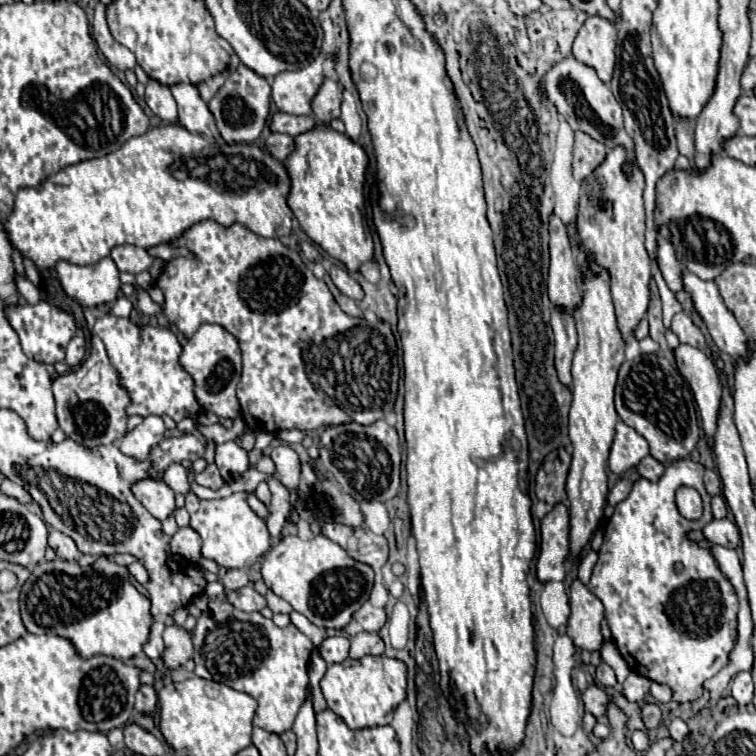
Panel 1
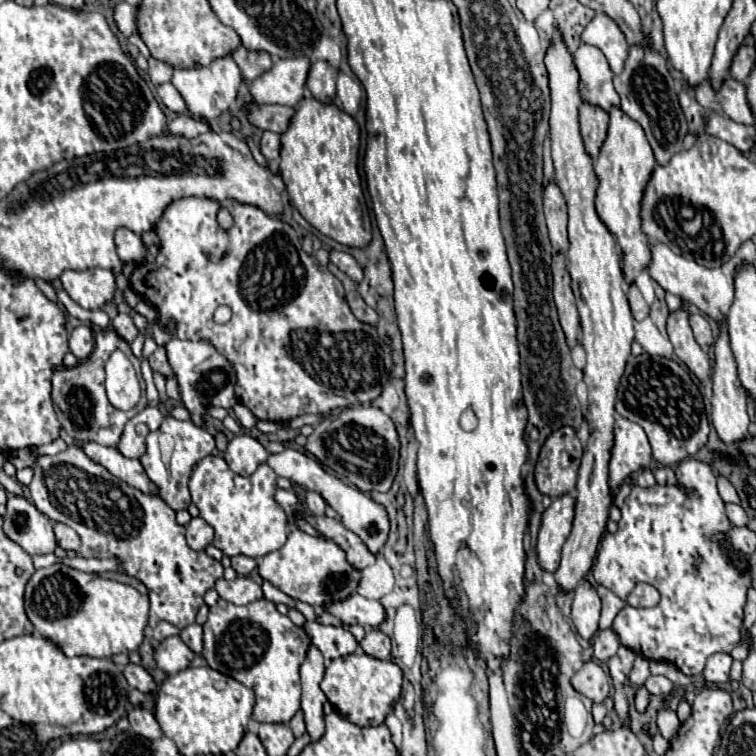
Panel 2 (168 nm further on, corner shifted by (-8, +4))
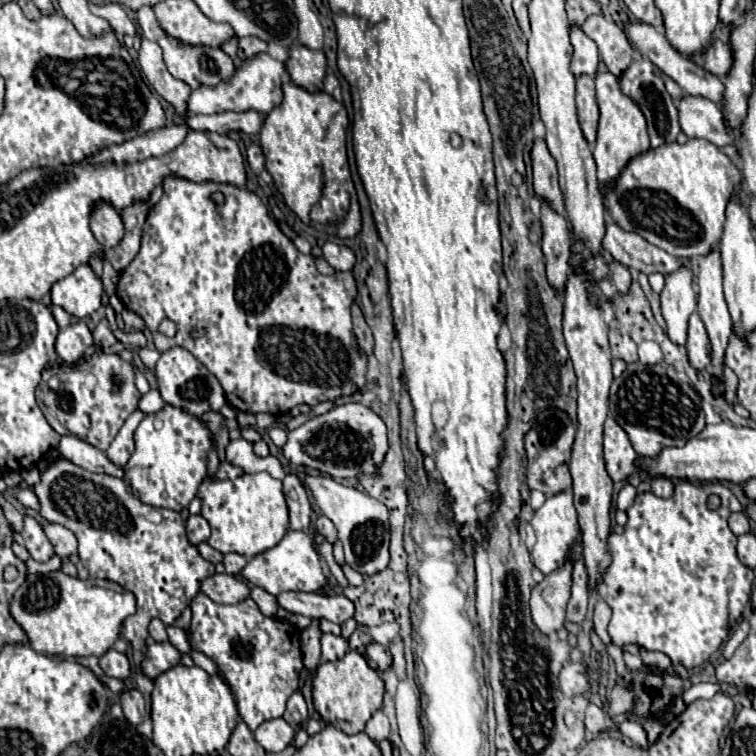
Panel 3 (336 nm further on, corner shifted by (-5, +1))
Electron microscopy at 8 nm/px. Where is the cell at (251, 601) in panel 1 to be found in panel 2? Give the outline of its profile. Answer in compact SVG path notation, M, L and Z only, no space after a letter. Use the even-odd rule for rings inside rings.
M235 577L233 581L219 579L215 583L215 591L221 599L231 601L235 605L249 605L253 601L263 599L261 585L257 585L251 577Z

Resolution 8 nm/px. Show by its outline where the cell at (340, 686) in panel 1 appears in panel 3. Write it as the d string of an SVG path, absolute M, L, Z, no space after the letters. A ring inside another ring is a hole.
M348 650L336 662L322 662L312 678L312 702L318 714L334 728L346 734L358 734L364 730L370 716L380 710L384 694L384 682L376 670L358 652Z

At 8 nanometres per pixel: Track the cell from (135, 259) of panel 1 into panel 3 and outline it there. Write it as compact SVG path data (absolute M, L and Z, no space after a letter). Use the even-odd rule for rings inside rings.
M96 202L90 214L90 230L96 242L104 248L116 246L124 236L124 224L118 210L108 202Z

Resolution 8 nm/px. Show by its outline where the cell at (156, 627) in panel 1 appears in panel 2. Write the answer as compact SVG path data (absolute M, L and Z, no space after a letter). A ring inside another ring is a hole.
M159 621L159 623L153 627L153 631L151 631L153 639L159 641L159 643L161 643L165 637L169 637L169 635L177 635L177 633L179 633L179 629L177 629L175 625L167 623L167 621Z

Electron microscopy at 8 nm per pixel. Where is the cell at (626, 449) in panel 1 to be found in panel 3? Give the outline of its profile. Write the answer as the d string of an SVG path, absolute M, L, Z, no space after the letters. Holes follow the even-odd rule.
M608 418L604 422L604 460L606 470L614 482L628 478L634 472L634 460L638 454L634 452L628 434L616 424L616 420Z

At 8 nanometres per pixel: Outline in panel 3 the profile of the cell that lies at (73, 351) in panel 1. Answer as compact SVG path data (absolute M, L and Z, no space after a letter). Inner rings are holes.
M84 322L70 324L66 330L60 330L56 338L56 354L66 364L78 362L90 346L92 346L92 332Z

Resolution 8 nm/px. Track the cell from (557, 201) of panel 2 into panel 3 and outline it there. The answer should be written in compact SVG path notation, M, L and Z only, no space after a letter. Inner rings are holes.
M534 138L532 150L530 150L530 158L532 158L532 176L534 176L534 192L542 198L546 198L556 212L564 214L564 200L562 200L562 192L558 186L558 168L556 168L556 160L552 158L544 138Z

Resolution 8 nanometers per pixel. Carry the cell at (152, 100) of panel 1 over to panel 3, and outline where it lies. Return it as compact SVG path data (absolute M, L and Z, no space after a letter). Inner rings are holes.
M260 52L252 58L246 58L240 68L228 78L222 80L218 86L200 86L192 92L188 100L188 112L194 114L218 114L218 112L246 112L256 110L260 114L268 114L276 104L282 100L282 74L286 72L284 62L270 58L266 52Z

